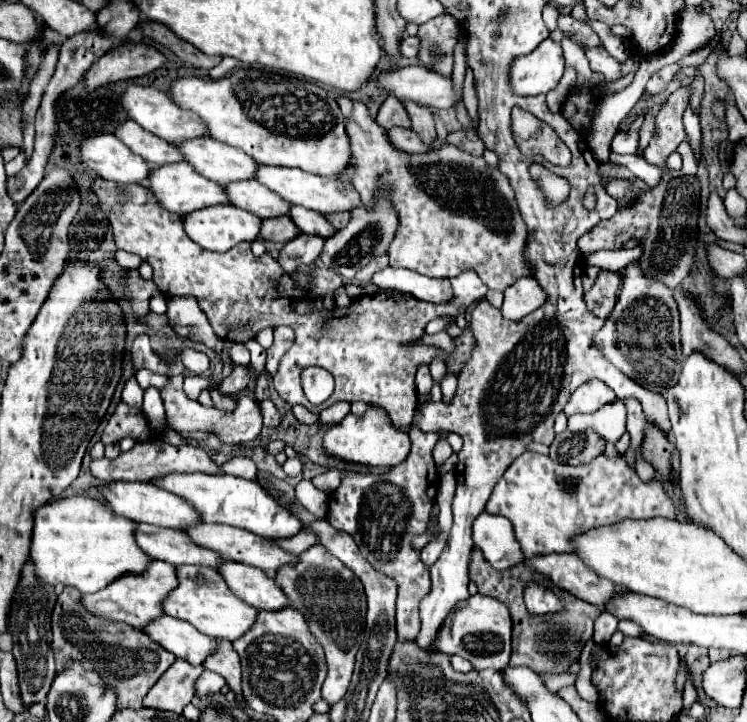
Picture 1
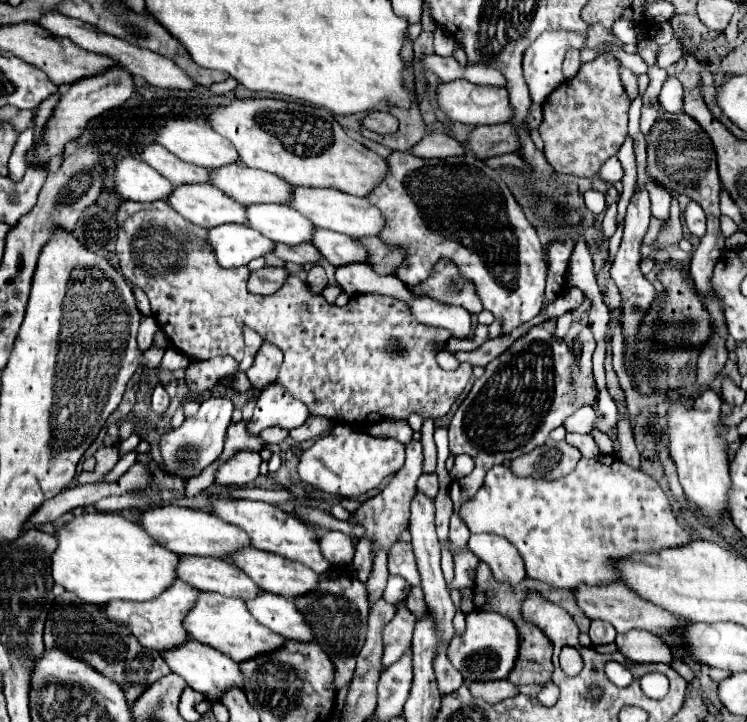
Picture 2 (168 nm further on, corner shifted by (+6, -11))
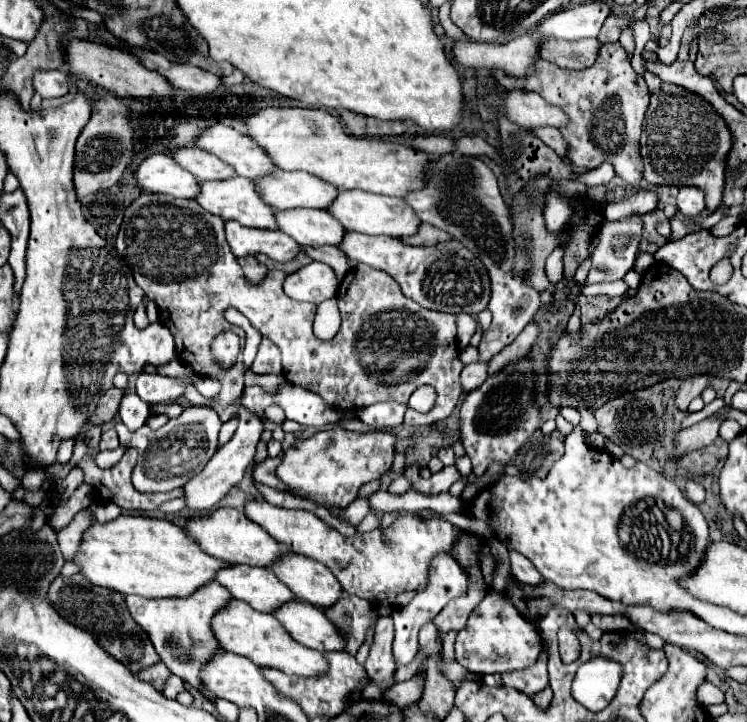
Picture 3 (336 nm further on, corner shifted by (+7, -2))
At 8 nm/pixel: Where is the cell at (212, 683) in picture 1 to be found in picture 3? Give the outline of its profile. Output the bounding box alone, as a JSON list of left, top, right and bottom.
[163,675,185,699]

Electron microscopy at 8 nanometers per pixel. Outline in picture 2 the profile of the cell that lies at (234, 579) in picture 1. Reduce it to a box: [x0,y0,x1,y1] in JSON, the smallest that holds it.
[246,592,314,642]

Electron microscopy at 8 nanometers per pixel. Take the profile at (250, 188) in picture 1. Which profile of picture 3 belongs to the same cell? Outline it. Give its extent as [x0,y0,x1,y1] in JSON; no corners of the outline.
[275,209,345,245]

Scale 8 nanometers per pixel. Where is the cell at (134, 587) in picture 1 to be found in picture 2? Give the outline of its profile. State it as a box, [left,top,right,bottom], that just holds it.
[104,580,198,652]

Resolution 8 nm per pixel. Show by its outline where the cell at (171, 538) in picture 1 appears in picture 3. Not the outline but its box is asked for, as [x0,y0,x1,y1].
[215,565,295,613]

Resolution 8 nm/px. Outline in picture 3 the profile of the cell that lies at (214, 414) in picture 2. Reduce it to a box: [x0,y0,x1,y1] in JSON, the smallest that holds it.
[117,407,221,493]

